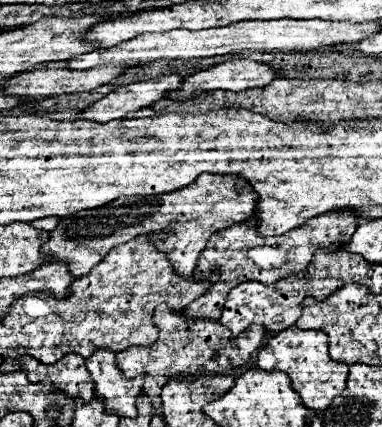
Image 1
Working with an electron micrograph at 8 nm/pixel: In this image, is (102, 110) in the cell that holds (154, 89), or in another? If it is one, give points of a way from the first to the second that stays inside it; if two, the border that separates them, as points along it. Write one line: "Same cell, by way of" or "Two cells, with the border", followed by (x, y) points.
Same cell, by way of (115, 113)

